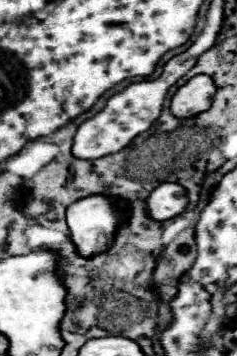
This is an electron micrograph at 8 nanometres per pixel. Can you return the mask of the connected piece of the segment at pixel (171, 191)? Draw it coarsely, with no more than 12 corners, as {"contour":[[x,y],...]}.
{"contour":[[172,182],[146,200],[158,222],[176,218],[188,206],[186,190]]}

